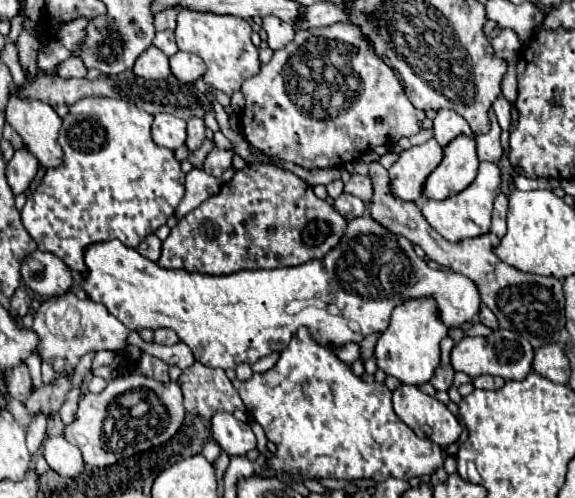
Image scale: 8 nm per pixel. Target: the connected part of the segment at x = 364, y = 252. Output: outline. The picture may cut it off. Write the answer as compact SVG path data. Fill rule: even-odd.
M371 215L355 217L347 221L347 229L337 247L333 247L325 257L311 259L303 265L295 267L279 267L279 269L259 269L259 271L237 271L231 275L201 275L201 273L187 273L183 269L161 269L157 263L141 257L135 249L125 247L121 241L105 241L87 247L85 251L85 265L87 273L83 275L83 289L91 301L101 303L107 307L111 315L115 315L121 323L129 329L157 329L169 327L173 329L179 339L189 345L193 351L195 361L207 367L221 367L221 369L235 369L239 363L253 365L257 359L269 353L281 353L291 335L299 329L299 325L307 325L313 337L327 345L341 347L347 341L361 341L371 333L383 333L389 325L389 317L393 307L401 305L407 299L431 295L439 305L441 321L447 327L457 327L471 321L479 313L481 297L477 285L459 273L431 269L423 259L419 259L413 251L413 245L401 237L387 231L379 225ZM331 287L335 291L337 307L343 309L343 317L329 315L325 307L317 305L297 305L297 301L313 303L313 291L327 291ZM347 319L359 323L359 331L351 331L347 327Z

